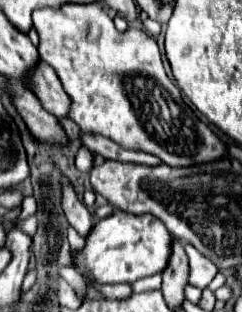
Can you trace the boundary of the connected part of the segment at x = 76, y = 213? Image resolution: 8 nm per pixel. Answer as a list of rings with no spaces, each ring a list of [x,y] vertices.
[[[62,175],[62,177],[60,177],[60,183],[62,183],[62,209],[64,209],[64,215],[66,215],[66,219],[70,221],[70,225],[72,225],[82,237],[86,237],[88,231],[90,231],[90,227],[94,225],[94,219],[90,217],[88,209],[78,201],[70,179],[68,179],[66,175]]]

